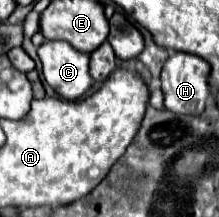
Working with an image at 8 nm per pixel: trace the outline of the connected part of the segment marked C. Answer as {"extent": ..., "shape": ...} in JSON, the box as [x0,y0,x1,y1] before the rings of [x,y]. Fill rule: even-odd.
{"extent":[38,42,94,100],"shape":[[[44,42],[38,48],[38,56],[42,62],[42,74],[46,82],[66,100],[78,100],[82,98],[94,84],[90,76],[90,54],[82,54],[76,48],[72,48],[66,42]]]}

